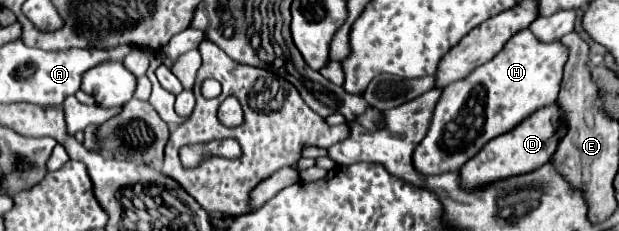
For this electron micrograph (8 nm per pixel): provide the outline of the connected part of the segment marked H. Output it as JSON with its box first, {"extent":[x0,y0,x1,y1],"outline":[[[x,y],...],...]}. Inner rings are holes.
{"extent":[412,31,568,175],"outline":[[[532,31],[516,33],[492,61],[476,67],[468,77],[444,89],[430,131],[412,155],[416,171],[422,175],[456,171],[490,139],[514,129],[540,107],[554,103],[566,59],[568,47],[562,41],[540,43]]]}

